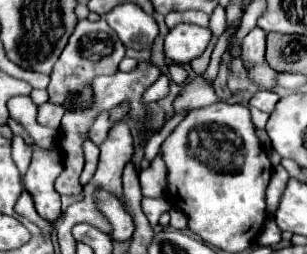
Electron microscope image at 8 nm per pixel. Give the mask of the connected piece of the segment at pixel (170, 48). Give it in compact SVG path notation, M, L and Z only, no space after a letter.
M176 25L164 39L164 55L174 63L190 63L200 57L210 43L210 29L198 25Z

